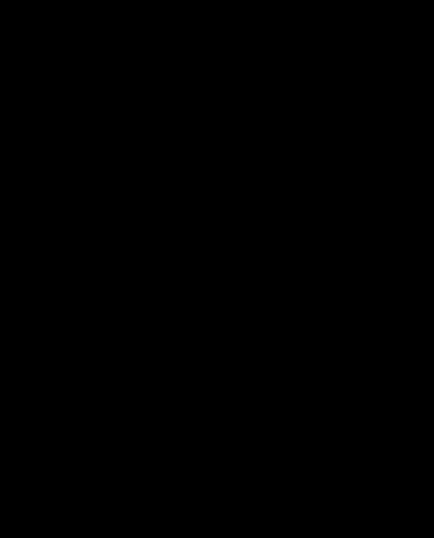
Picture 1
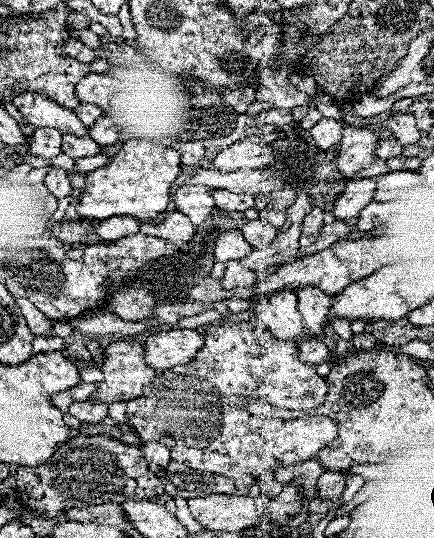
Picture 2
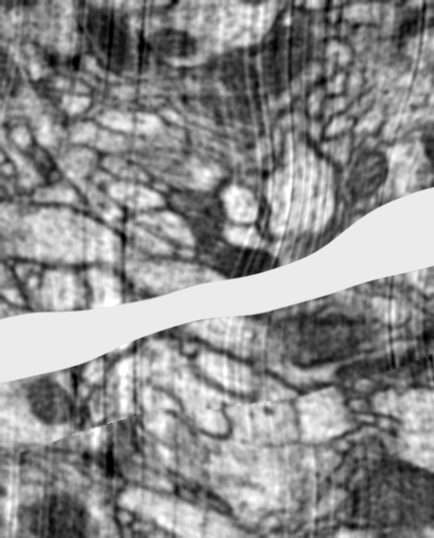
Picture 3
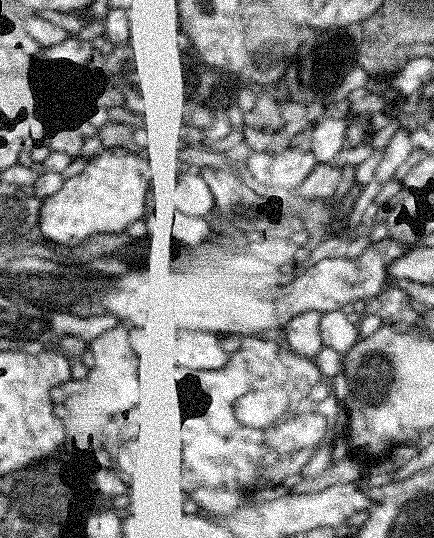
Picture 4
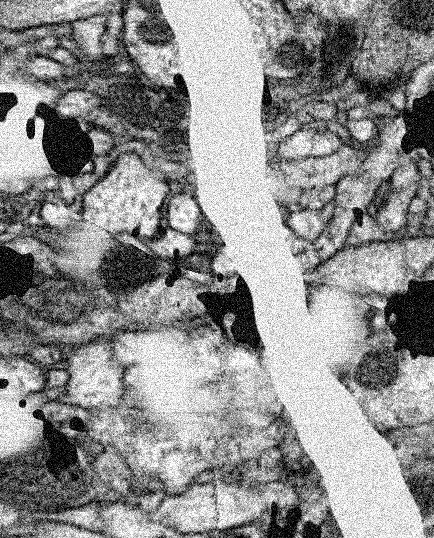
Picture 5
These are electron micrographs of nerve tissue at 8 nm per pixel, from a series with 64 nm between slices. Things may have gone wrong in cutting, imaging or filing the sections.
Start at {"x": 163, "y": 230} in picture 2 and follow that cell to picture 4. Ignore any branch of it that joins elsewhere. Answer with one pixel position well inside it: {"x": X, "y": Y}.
{"x": 186, "y": 229}

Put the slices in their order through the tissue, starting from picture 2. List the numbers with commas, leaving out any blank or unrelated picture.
2, 5, 3, 4

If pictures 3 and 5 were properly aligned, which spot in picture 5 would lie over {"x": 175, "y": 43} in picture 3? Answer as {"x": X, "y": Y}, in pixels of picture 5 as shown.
{"x": 287, "y": 54}

